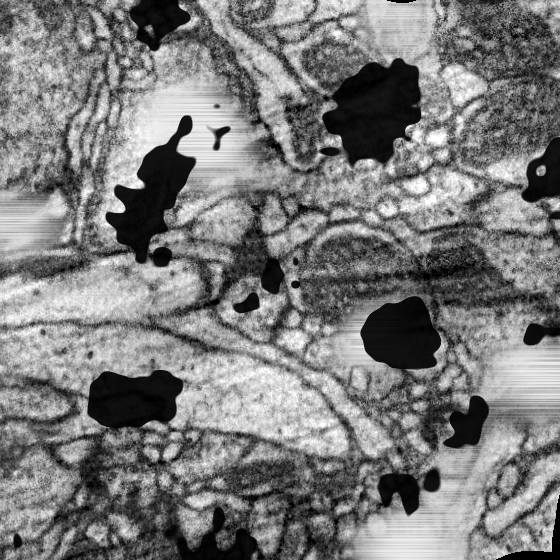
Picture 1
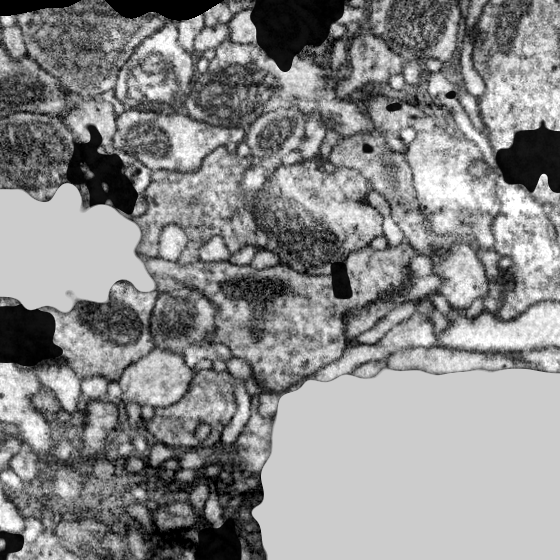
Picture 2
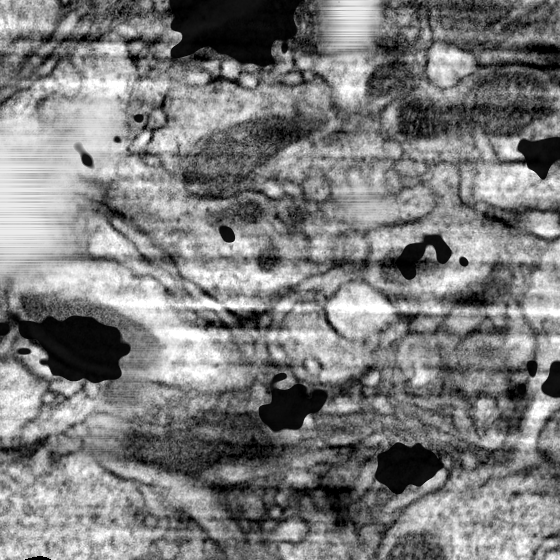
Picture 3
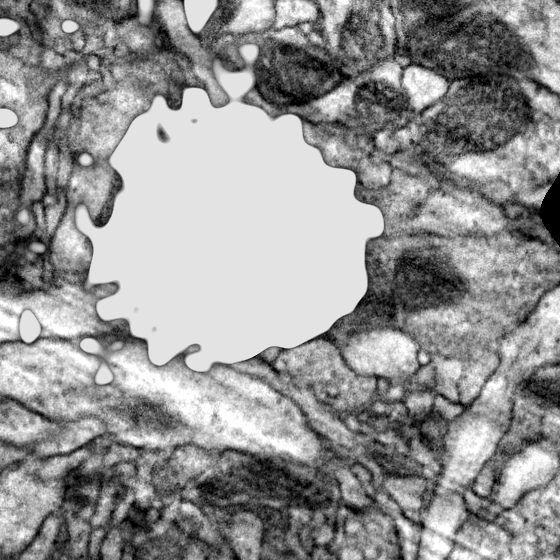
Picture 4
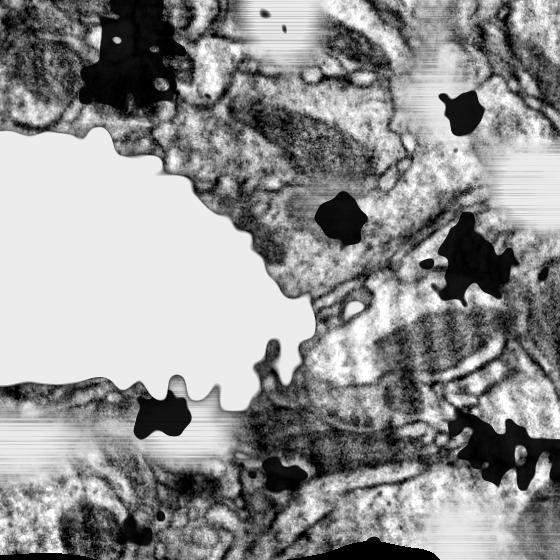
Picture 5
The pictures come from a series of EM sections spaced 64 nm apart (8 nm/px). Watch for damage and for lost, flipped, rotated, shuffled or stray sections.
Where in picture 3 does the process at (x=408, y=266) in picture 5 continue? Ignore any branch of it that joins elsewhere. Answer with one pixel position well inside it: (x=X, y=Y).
(x=103, y=242)

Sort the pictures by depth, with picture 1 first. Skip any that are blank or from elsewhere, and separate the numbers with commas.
1, 4, 2, 3, 5

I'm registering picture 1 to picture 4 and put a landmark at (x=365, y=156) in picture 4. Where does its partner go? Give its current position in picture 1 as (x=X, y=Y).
(x=402, y=152)

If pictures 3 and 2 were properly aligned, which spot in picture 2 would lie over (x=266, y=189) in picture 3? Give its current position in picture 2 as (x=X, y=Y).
(x=263, y=263)

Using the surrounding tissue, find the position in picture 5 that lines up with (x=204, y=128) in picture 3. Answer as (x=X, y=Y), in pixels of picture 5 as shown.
(x=350, y=127)

